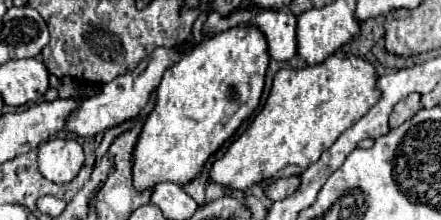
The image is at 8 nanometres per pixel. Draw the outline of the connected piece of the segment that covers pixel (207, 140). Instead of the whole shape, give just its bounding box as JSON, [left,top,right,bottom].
[132,25,268,193]

